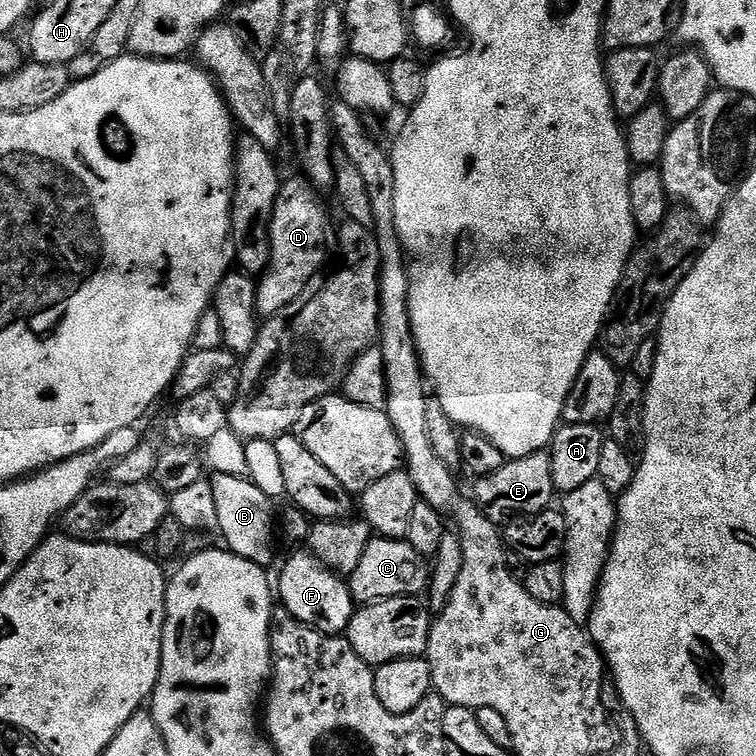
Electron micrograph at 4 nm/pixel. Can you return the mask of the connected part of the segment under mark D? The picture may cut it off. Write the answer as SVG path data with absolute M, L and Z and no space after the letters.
M303 178L285 179L280 185L280 193L274 202L274 214L270 218L272 257L268 259L268 269L256 284L256 310L261 317L277 316L286 306L290 306L290 302L302 294L310 278L321 271L329 259L328 212L316 196L319 196L317 189Z

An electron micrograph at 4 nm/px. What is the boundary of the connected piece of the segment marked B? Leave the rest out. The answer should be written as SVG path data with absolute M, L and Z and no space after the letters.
M212 472L210 476L218 514L218 532L224 535L223 547L238 558L246 558L261 566L272 560L272 504L273 497L262 494L254 482L243 476Z

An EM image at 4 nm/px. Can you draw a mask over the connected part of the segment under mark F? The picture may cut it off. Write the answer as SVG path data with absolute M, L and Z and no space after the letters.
M296 552L284 564L278 584L278 600L283 611L289 612L294 619L318 630L327 636L344 636L348 623L352 620L354 601L348 589L347 579L324 567L311 552Z

